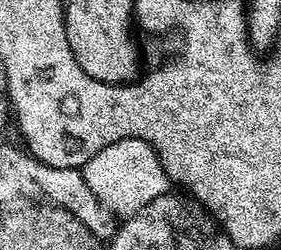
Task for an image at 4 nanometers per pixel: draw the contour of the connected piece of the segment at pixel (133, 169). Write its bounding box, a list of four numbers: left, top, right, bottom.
[81,139,171,217]

